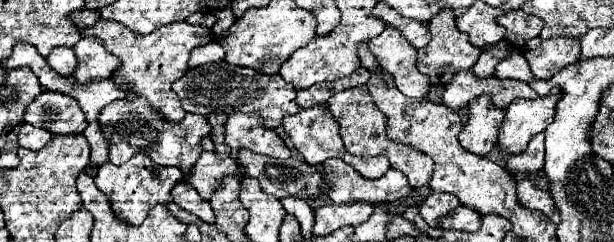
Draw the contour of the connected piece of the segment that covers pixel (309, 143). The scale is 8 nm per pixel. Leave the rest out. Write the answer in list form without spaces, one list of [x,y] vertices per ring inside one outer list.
[[[323,105],[301,109],[297,115],[285,115],[283,129],[295,149],[311,165],[345,155],[339,123],[335,123],[333,115],[327,113]]]

